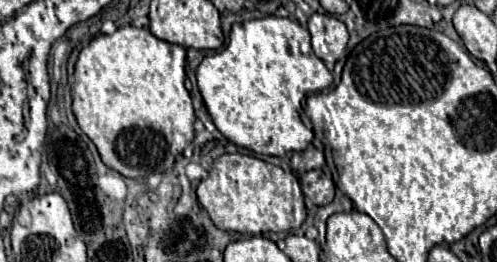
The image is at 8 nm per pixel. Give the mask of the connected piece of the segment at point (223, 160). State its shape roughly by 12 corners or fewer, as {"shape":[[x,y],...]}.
{"shape":[[219,156],[197,186],[217,228],[287,232],[307,218],[295,174]]}

